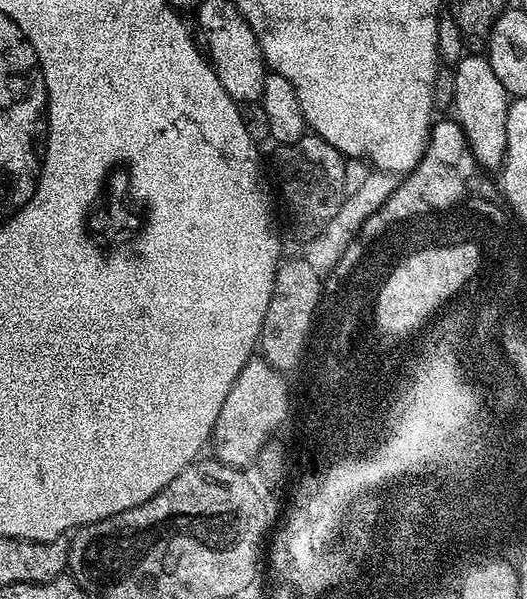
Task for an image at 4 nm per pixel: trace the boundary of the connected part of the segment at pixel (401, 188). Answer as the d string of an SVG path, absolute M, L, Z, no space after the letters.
M455 119L439 121L430 128L425 154L417 166L398 180L387 203L383 203L383 207L379 207L371 219L362 223L357 233L361 241L369 241L369 237L373 237L373 233L377 233L385 221L393 221L393 217L405 217L405 213L421 213L421 209L433 209L433 205L449 205L449 201L457 201L457 197L465 197L465 193L477 193L477 197L481 197L481 193L489 193L493 181L475 159L460 123Z

